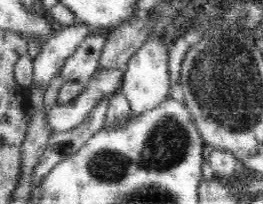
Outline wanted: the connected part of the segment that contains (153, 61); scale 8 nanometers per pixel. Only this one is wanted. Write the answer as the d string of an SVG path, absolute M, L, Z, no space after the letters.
M152 38L136 51L136 54L128 61L124 69L121 94L128 100L131 111L142 114L146 110L156 108L164 100L169 98L170 73L168 71L168 53L166 45L159 38Z

